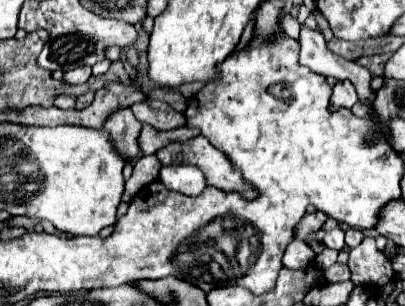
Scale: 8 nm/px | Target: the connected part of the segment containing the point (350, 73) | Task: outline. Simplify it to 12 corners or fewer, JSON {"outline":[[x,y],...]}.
{"outline":[[301,28],[299,64],[347,78],[359,100],[371,96],[367,68],[335,56],[321,32]]}

